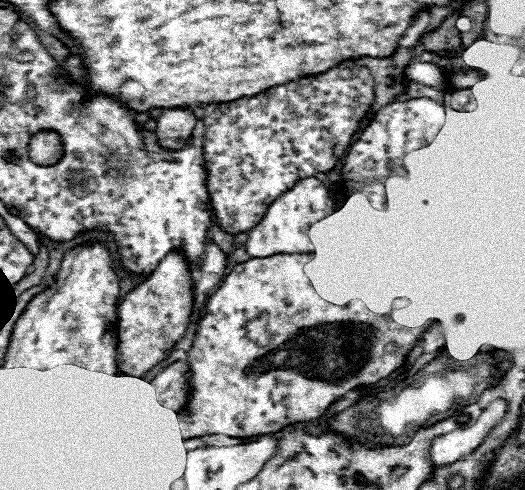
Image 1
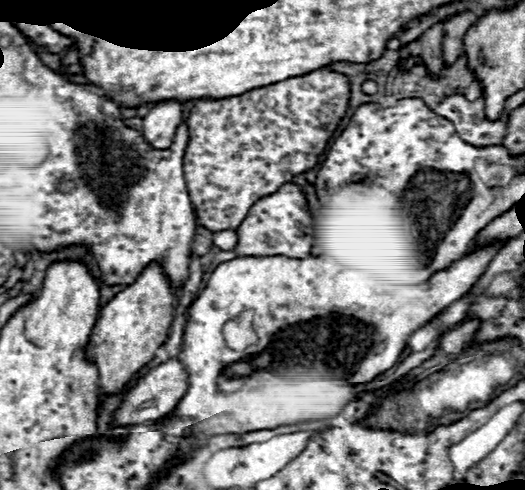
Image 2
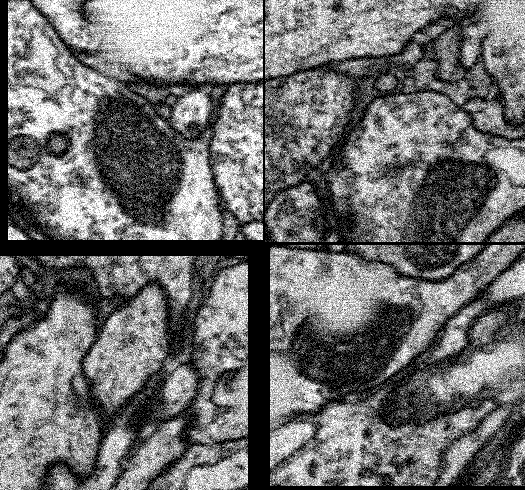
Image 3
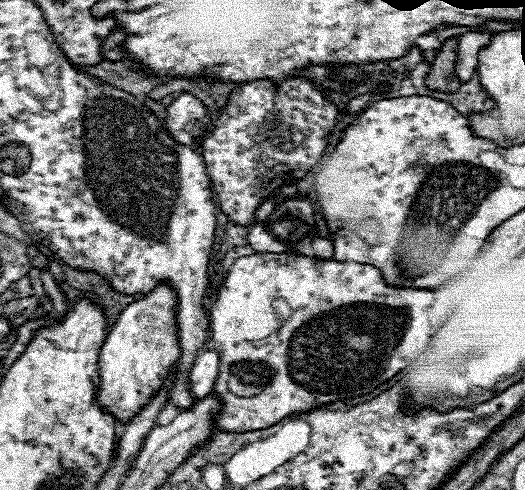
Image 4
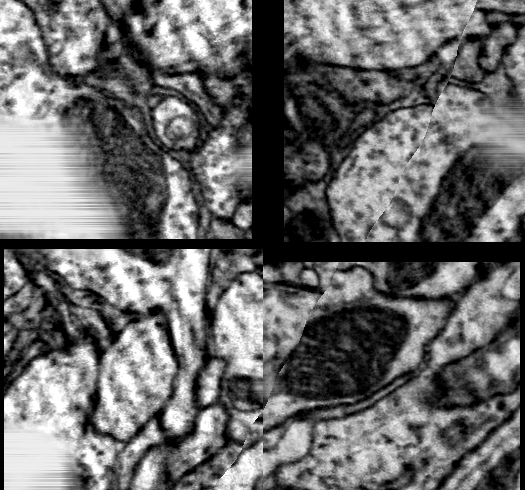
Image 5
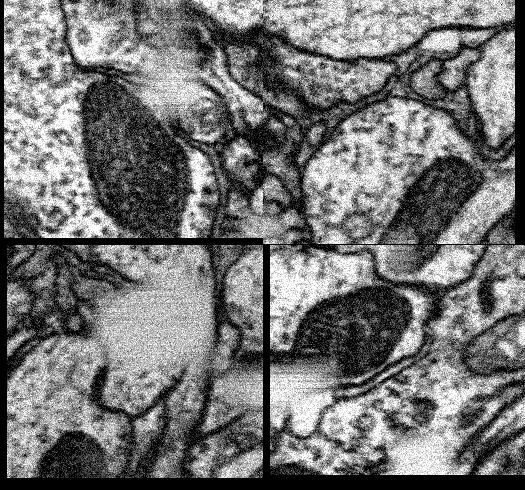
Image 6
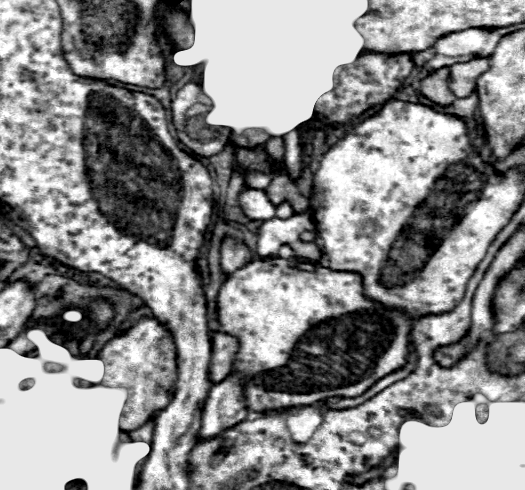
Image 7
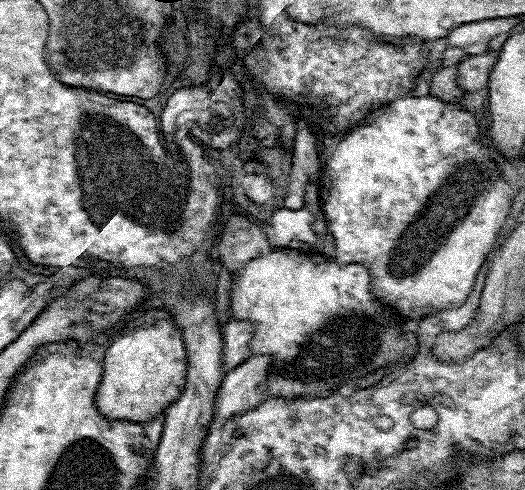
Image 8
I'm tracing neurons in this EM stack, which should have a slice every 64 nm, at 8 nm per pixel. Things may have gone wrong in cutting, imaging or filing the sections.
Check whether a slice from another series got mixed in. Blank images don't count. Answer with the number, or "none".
none

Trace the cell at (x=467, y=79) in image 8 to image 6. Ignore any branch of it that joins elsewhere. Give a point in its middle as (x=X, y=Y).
(x=454, y=71)

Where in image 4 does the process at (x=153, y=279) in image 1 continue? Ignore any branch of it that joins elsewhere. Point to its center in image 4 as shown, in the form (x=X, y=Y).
(x=136, y=355)

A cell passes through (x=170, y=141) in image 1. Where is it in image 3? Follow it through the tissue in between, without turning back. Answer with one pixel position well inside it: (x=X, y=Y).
(x=194, y=111)

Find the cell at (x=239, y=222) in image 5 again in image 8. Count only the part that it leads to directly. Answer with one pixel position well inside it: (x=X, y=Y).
(x=260, y=188)

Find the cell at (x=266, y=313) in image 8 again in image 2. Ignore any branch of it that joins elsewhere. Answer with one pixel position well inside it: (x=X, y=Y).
(x=325, y=328)

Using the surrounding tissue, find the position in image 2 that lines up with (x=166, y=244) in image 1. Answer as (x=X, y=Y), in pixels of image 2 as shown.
(x=149, y=246)

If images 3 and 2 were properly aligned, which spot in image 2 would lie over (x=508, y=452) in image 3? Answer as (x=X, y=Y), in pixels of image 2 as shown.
(x=518, y=455)

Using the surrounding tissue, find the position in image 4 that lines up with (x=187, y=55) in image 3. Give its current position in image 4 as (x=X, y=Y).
(x=179, y=60)

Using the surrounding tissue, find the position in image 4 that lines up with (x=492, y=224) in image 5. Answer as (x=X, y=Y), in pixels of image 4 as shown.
(x=466, y=240)

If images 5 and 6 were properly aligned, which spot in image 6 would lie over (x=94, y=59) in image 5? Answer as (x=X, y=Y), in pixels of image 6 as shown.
(x=115, y=47)

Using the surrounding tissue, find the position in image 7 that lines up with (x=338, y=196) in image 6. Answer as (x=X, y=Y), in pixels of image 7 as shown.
(x=349, y=198)

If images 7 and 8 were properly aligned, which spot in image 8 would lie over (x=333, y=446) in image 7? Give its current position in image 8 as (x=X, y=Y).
(x=344, y=436)

